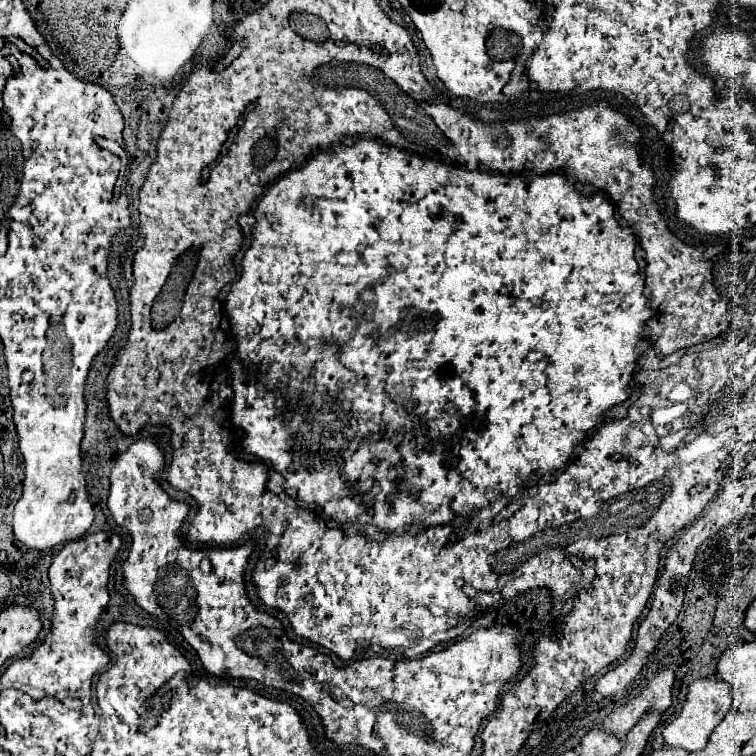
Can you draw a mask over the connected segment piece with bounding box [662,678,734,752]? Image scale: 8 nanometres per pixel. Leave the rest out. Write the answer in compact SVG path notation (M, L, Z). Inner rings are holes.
M702 678L702 680L692 680L688 684L688 694L686 702L682 704L680 712L674 714L674 720L664 728L662 736L668 746L684 748L688 752L702 750L710 738L710 732L716 728L720 718L724 718L732 710L732 696L730 696L730 686L724 680L714 680L714 678Z

